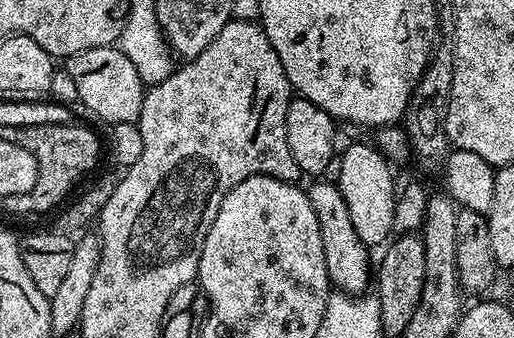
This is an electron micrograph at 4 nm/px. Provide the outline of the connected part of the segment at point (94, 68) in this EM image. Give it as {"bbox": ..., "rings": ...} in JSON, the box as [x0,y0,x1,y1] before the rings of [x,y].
{"bbox":[63,45,147,124],"rings":[[[116,45],[87,48],[73,54],[63,68],[71,80],[75,80],[77,102],[85,105],[95,117],[102,118],[106,124],[137,122],[140,119],[147,86],[131,60]]]}

